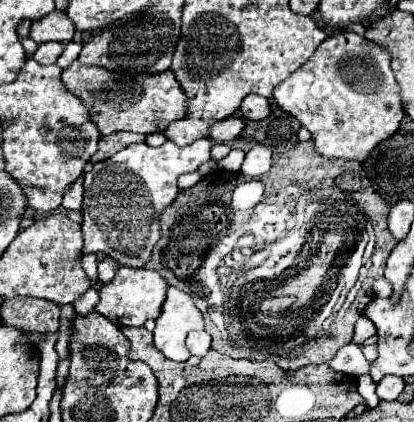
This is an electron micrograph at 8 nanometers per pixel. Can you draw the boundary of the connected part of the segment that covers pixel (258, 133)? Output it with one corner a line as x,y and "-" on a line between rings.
277,105
271,107
269,117
261,121
247,121
247,127
241,135
241,139
247,141
257,141
269,147
281,147
287,143
297,143
297,131
299,131
299,121
279,109

